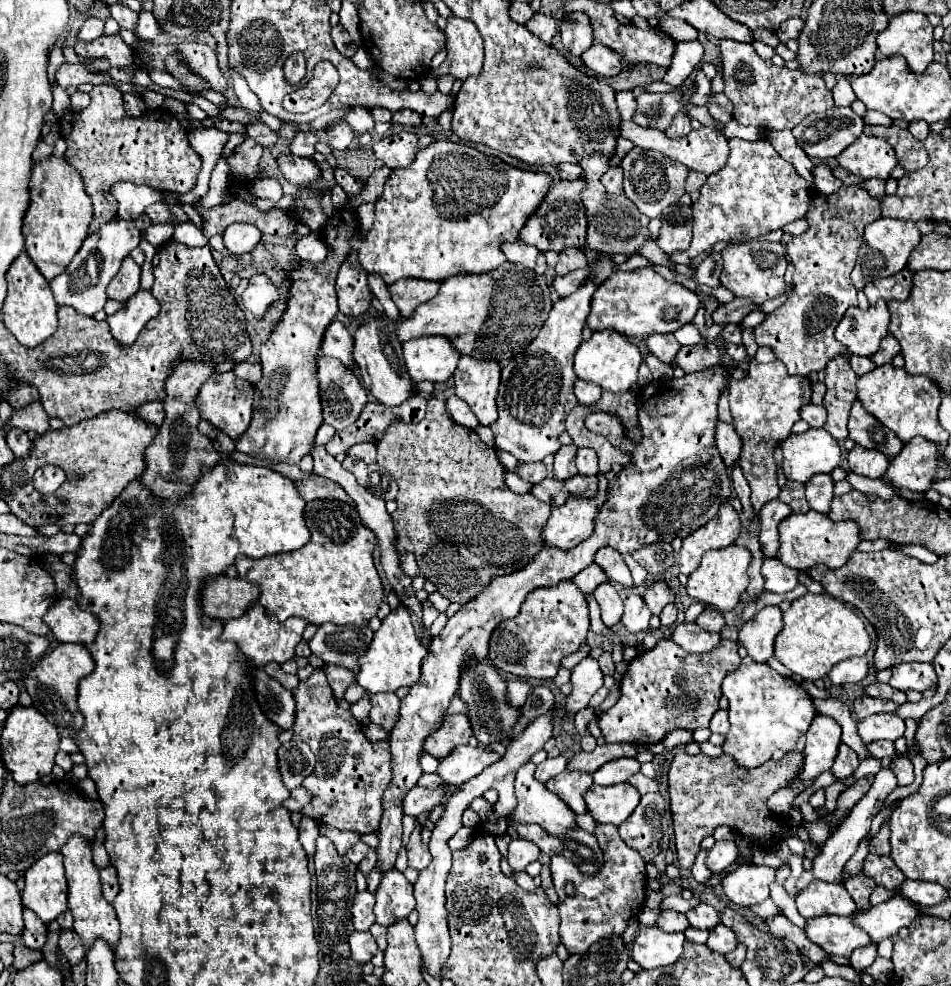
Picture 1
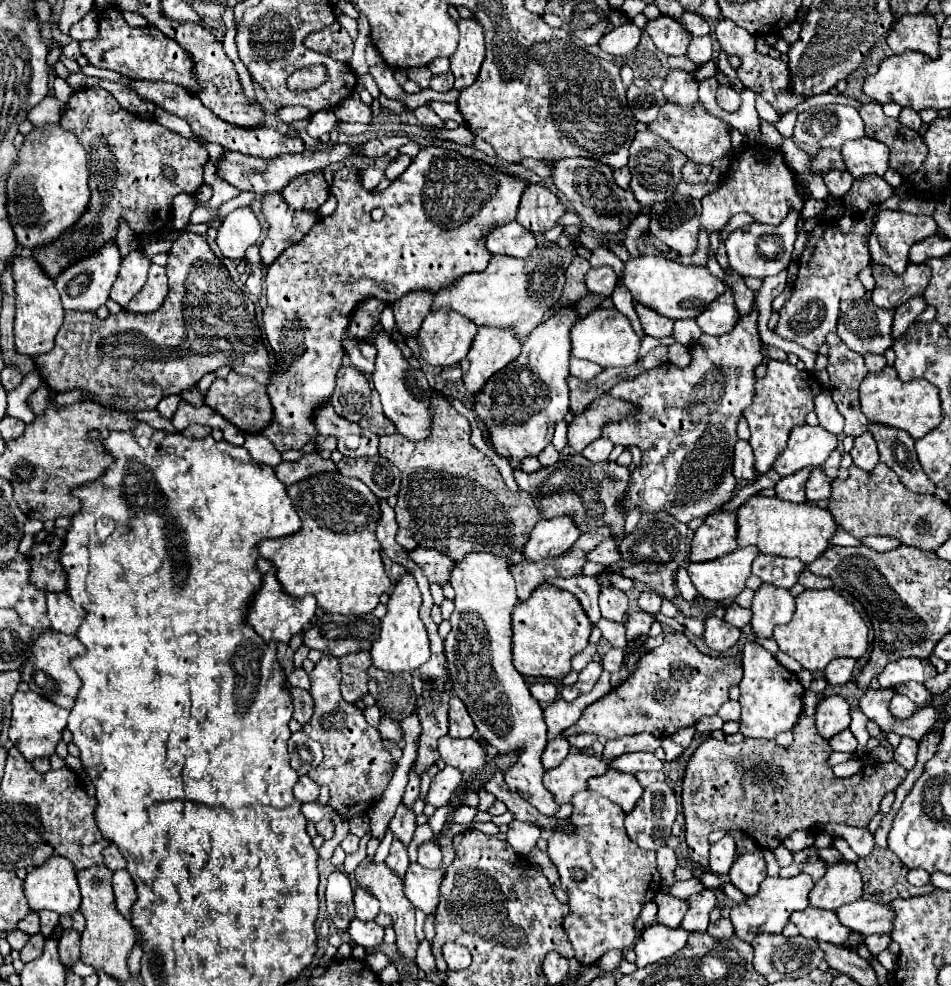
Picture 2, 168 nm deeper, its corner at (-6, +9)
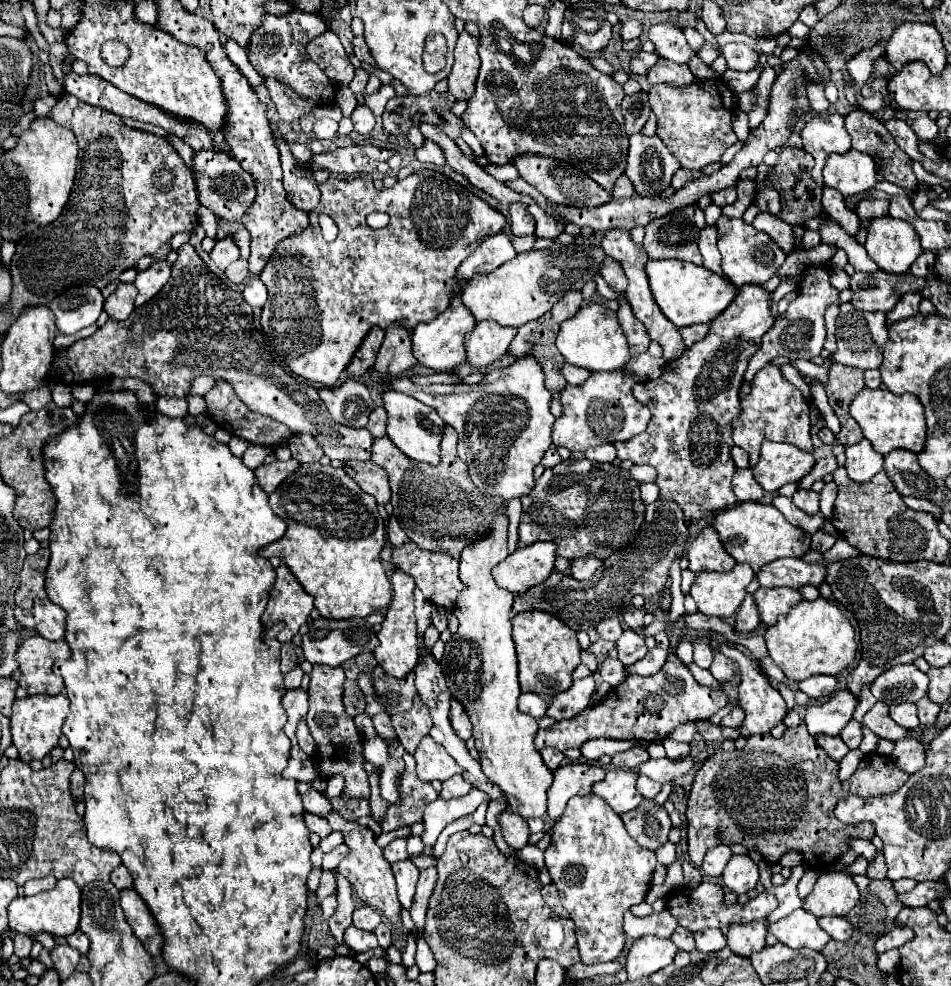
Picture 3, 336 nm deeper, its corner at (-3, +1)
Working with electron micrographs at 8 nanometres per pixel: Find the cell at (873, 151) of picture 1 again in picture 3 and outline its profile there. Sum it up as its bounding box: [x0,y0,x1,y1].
[823,148,877,198]

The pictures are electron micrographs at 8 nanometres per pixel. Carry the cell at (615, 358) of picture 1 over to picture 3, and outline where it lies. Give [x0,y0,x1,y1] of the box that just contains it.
[557,304,631,372]

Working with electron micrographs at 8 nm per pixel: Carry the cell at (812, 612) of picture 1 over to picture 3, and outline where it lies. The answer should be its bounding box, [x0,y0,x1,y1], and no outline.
[763,598,857,682]

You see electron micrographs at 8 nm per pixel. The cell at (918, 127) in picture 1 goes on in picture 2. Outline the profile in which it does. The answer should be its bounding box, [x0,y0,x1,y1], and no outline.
[898,108,922,130]

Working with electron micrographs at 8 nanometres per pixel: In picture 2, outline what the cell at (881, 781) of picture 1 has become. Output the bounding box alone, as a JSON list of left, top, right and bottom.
[730,872,814,942]

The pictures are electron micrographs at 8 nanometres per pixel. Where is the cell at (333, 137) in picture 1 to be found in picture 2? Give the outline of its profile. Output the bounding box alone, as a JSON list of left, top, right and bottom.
[334,92,372,124]

